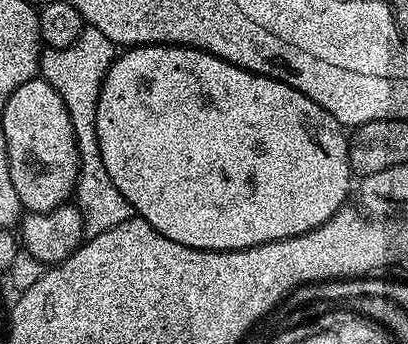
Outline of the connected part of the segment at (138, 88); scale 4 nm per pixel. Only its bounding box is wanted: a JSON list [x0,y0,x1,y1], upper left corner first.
[97,42,353,252]

